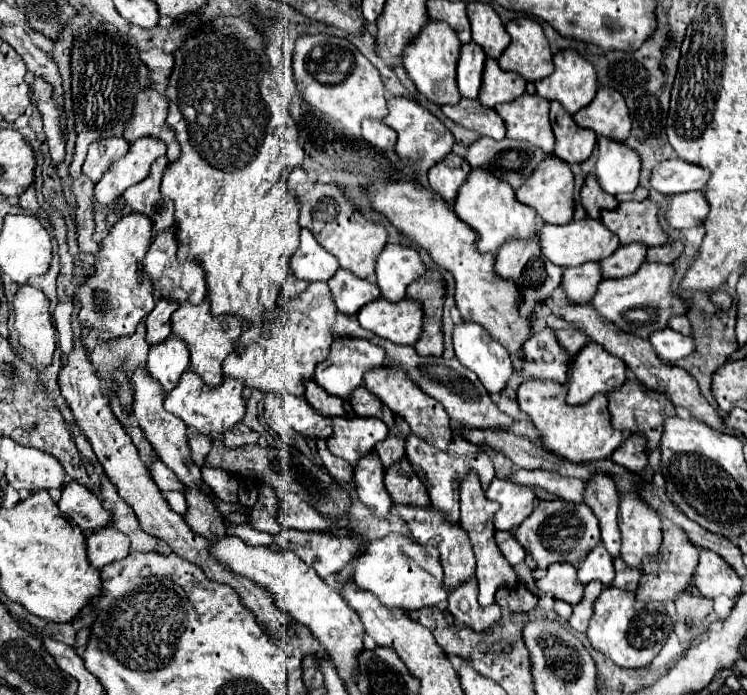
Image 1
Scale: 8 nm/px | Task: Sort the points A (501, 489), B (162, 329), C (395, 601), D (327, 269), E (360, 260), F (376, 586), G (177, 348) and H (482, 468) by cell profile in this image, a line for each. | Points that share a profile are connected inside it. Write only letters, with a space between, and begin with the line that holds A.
A
B
C F
D
E
G
H

